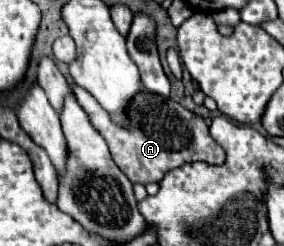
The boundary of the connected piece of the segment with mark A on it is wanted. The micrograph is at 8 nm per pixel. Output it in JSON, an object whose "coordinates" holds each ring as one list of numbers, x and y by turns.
{"coordinates":[[74,86,74,94,78,98,78,104,90,116,94,128,106,138,114,162,134,184,136,182,138,184,160,182,166,172,170,172,186,162,202,160,208,164,224,164,224,160,226,160,224,150,210,136,210,130,208,130,204,118,182,108,180,104,176,104,170,98,162,98,162,96,150,94,150,92,138,94,128,110,130,128,122,128,110,120,106,110,84,88]]}

